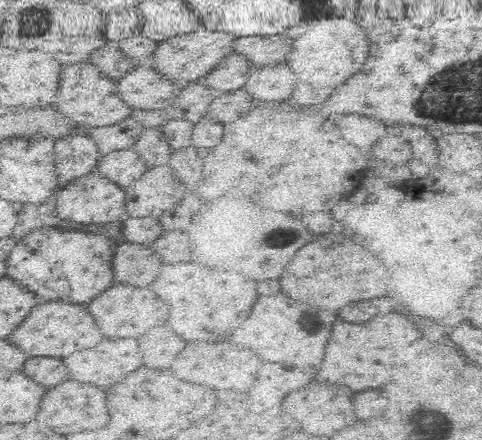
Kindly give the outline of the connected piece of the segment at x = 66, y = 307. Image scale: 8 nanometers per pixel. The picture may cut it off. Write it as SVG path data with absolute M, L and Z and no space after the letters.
M40 302L2 339L16 350L32 356L70 356L72 352L82 352L92 344L98 344L102 336L92 318L82 312L78 304Z

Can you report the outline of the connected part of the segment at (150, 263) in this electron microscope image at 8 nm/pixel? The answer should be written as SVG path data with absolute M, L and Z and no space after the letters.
M122 241L113 256L114 282L122 282L126 286L148 286L162 268L162 260L158 256L149 245Z

